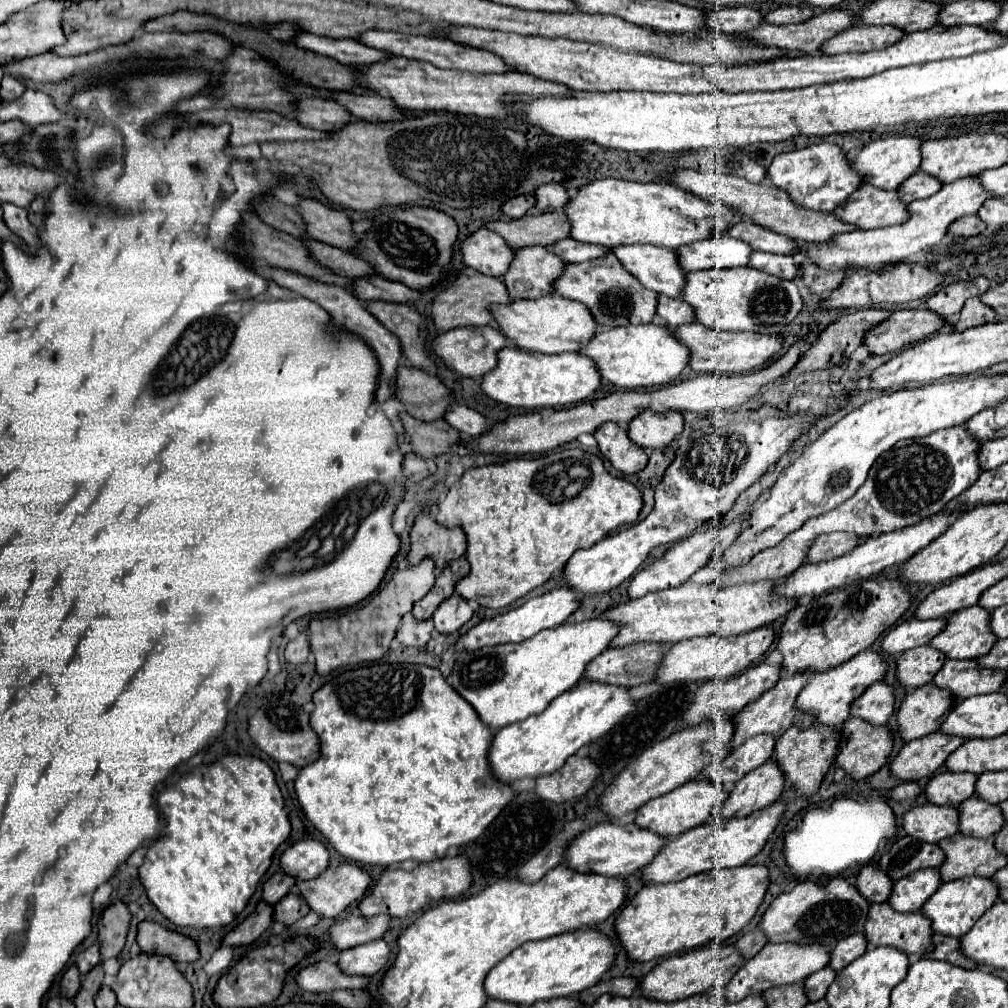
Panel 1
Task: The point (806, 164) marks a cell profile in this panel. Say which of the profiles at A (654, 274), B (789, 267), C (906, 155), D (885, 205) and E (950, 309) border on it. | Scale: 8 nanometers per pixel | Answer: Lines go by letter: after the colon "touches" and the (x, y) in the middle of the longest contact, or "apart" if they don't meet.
A: apart
B: apart
C: touches (856, 169)
D: touches (849, 197)
E: apart

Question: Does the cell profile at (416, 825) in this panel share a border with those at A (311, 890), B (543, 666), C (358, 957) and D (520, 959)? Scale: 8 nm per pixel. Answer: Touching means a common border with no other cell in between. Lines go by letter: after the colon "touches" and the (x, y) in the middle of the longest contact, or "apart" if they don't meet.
A: touches (354, 863)
B: touches (469, 704)
C: apart
D: apart

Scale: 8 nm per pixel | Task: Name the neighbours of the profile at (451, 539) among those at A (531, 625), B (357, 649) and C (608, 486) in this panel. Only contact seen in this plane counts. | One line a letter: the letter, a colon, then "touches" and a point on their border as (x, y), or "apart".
A: apart
B: touches (421, 561)
C: touches (453, 527)

